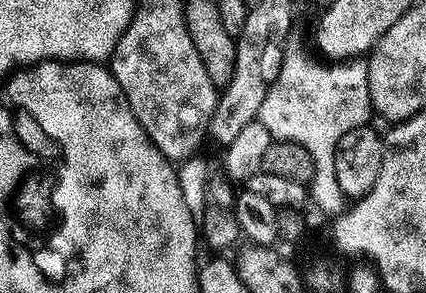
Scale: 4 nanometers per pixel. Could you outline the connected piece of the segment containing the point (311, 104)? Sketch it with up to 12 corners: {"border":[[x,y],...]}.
{"border":[[284,50],[258,122],[313,161],[311,200],[349,207],[337,145],[373,115],[367,64]]}

